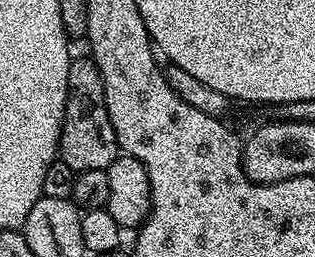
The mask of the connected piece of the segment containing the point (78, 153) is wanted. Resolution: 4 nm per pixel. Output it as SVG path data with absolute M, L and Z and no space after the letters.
M90 56L72 57L69 64L69 88L65 96L65 116L59 137L58 161L80 170L107 170L121 156L113 124L109 124L109 108L105 104L105 88L101 72Z

